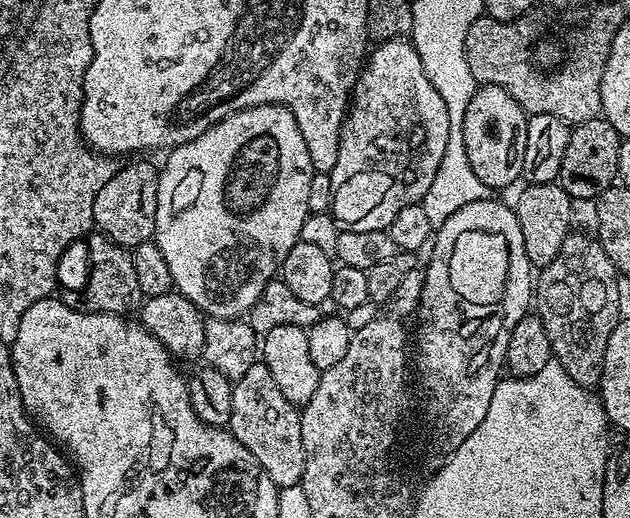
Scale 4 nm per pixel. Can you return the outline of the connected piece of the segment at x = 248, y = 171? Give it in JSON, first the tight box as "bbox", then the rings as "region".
{"bbox":[153,103,315,319],"region":[[[275,103],[256,105],[243,111],[224,117],[216,125],[212,125],[200,137],[188,141],[184,145],[173,148],[170,155],[160,167],[158,176],[158,200],[156,201],[156,229],[153,242],[158,244],[160,253],[164,253],[164,261],[168,261],[168,269],[172,273],[172,281],[180,294],[188,297],[192,305],[202,310],[203,315],[211,319],[242,319],[256,305],[260,293],[264,293],[264,285],[279,274],[284,257],[288,257],[288,249],[300,242],[302,226],[306,218],[312,214],[308,209],[308,189],[312,185],[315,169],[312,157],[308,157],[308,145],[304,141],[304,133],[300,133],[300,125],[296,125],[296,117],[287,107]]]}

